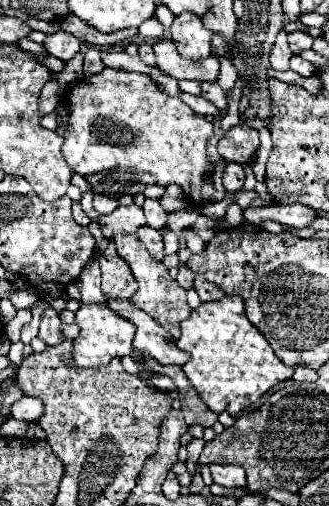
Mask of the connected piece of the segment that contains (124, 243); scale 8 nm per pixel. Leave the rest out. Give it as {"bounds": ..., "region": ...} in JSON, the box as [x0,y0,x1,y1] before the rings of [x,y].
{"bounds":[113,233,191,337],"region":[[[117,233],[113,237],[115,245],[117,245],[117,251],[119,251],[119,257],[131,267],[133,275],[135,275],[135,281],[137,281],[137,291],[135,291],[135,297],[131,297],[129,301],[133,305],[137,305],[141,311],[145,311],[147,315],[151,315],[159,325],[163,325],[167,331],[171,331],[171,337],[179,337],[179,323],[183,319],[189,317],[191,309],[187,305],[187,297],[185,297],[185,289],[179,287],[179,283],[169,275],[169,269],[153,259],[147,249],[143,247],[143,243],[137,239],[137,235],[133,233]]]}

